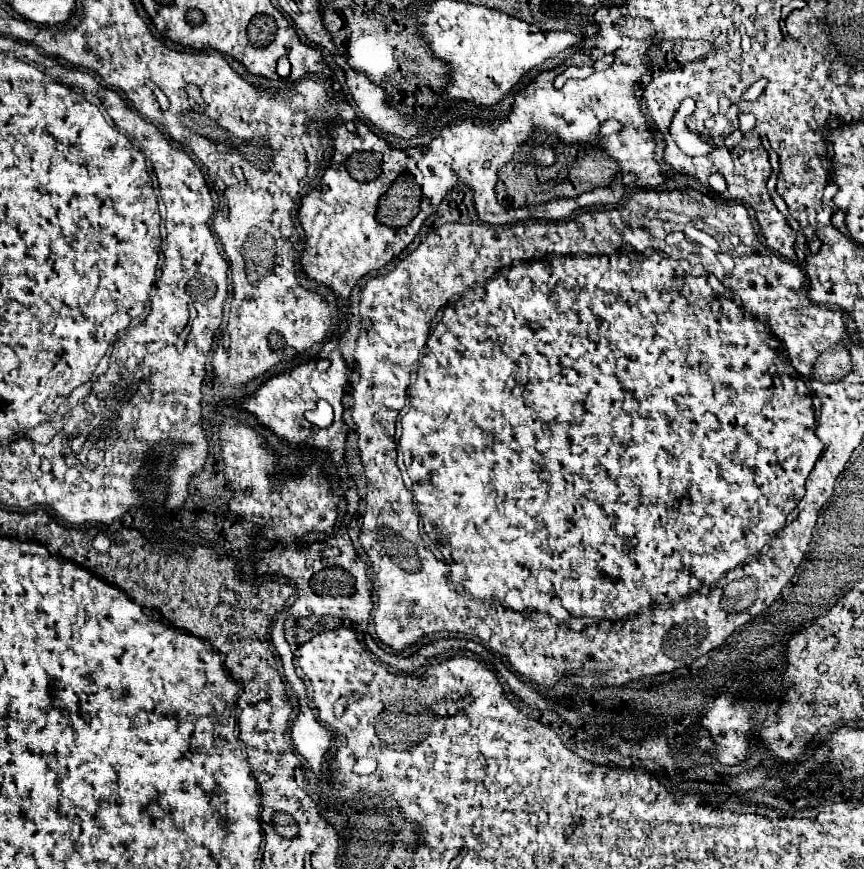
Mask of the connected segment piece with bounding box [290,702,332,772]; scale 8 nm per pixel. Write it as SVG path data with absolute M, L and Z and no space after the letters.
M304 702L300 704L300 712L292 724L290 738L298 754L310 764L312 772L320 772L324 754L330 750L332 734L314 718L312 710Z

